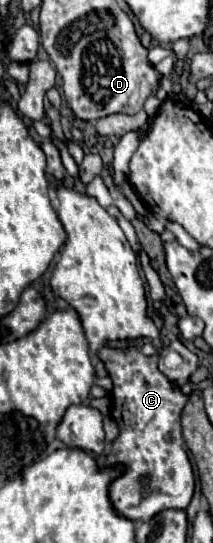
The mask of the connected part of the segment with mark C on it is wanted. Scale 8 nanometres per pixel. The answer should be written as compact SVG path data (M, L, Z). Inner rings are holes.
M105 345L97 352L113 380L113 400L119 404L115 422L119 436L107 456L107 464L123 464L125 472L111 484L111 500L115 510L131 518L151 520L163 508L187 508L195 491L195 476L181 440L179 416L187 404L187 396L177 384L169 382L157 368L157 356L145 356L137 348L109 348ZM173 472L173 476L169 474Z

